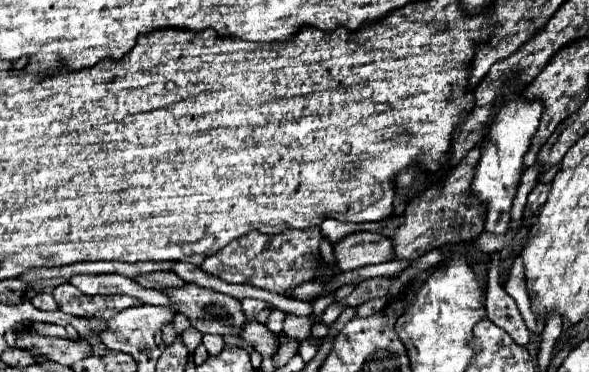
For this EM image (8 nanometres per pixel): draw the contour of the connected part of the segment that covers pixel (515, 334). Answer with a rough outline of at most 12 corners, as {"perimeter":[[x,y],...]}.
{"perimeter":[[500,252],[491,254],[486,293],[488,319],[520,347],[530,331],[516,301],[500,285]]}

